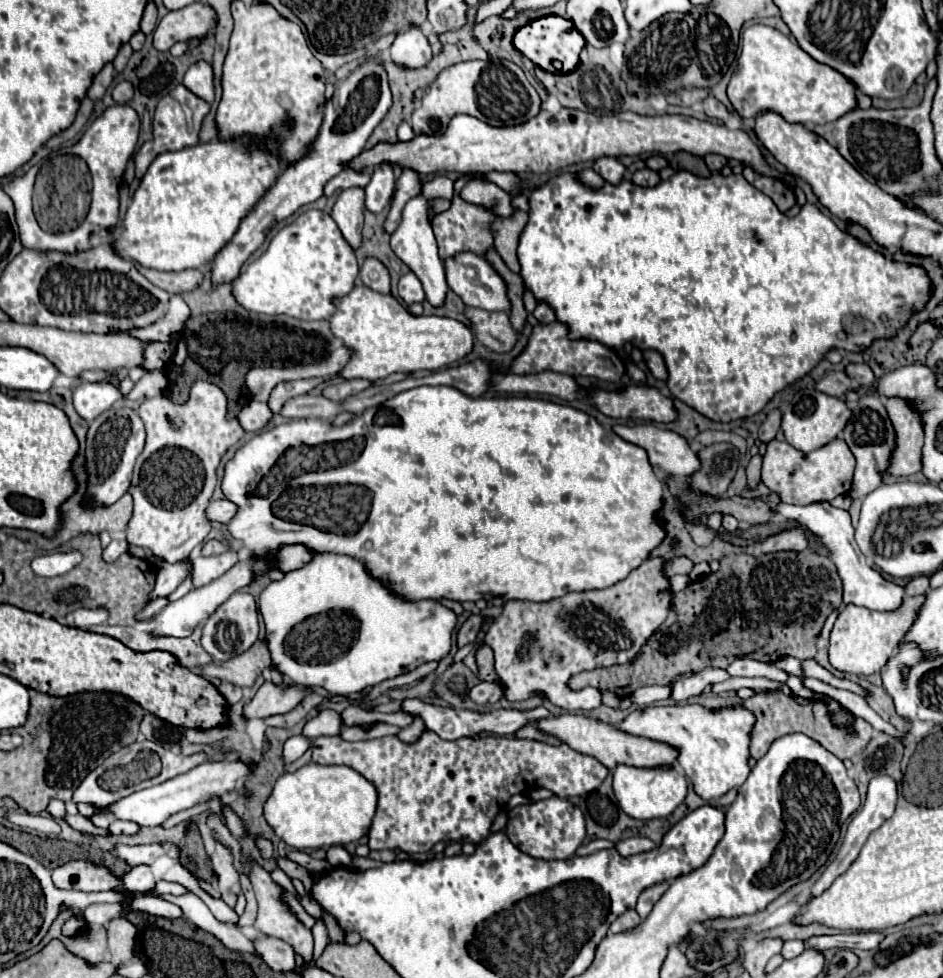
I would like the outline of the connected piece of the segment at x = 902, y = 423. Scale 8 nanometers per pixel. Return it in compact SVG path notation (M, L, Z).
M883 398L891 424L895 426L895 454L891 454L891 466L887 474L909 476L921 470L921 448L923 448L923 426L921 418L901 398Z

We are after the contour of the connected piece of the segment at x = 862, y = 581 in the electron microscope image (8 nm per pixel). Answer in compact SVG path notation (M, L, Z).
M815 502L815 504L807 504L807 506L779 504L779 506L773 506L773 510L775 510L775 514L781 514L789 520L795 520L795 522L807 526L807 530L819 538L819 542L823 544L823 548L827 550L827 554L835 562L839 576L843 580L843 604L857 604L857 600L861 600L861 604L865 608L871 608L871 610L895 610L895 608L899 608L899 604L905 596L905 590L901 586L885 580L879 572L875 572L865 562L865 556L861 554L861 550L853 538L851 516L847 510L835 508L829 502Z

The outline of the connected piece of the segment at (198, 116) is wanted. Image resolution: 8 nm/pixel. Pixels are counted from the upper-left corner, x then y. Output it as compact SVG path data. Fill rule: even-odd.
M177 86L173 89L173 92L161 96L159 106L157 106L155 116L153 116L153 140L145 142L139 148L137 156L135 156L135 174L137 174L137 178L143 178L145 170L149 168L149 164L155 160L157 154L171 152L171 150L183 150L187 146L197 144L197 132L199 132L201 120L205 118L207 112L209 112L209 104L203 102L201 98L197 98L185 86Z

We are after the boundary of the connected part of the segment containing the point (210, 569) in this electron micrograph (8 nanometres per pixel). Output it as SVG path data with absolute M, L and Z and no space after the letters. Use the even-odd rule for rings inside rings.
M195 548L189 558L193 562L193 586L195 588L209 584L211 580L223 576L233 564L237 564L237 552L233 550L219 554L219 556L201 556L201 552Z

